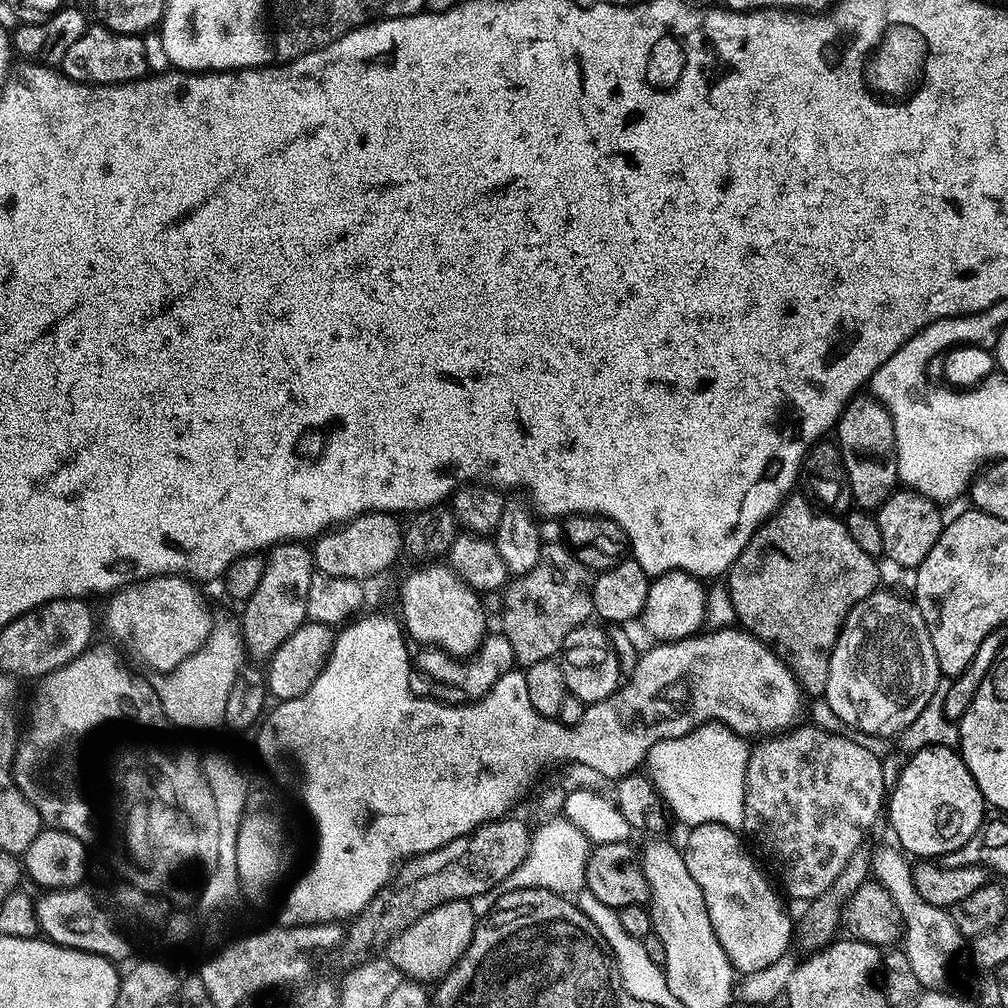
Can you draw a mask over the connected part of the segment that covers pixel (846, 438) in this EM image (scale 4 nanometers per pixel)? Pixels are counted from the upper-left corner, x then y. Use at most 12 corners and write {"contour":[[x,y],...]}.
{"contour":[[871,394],[836,423],[853,505],[898,488],[894,422]]}

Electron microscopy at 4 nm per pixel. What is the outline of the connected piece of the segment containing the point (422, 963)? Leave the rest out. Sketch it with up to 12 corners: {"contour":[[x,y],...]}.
{"contour":[[472,900],[430,910],[386,949],[409,981],[443,980],[476,933]]}

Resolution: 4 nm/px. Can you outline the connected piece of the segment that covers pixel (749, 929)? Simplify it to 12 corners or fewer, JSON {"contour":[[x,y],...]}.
{"contour":[[737,833],[682,844],[737,973],[789,955],[794,920]]}

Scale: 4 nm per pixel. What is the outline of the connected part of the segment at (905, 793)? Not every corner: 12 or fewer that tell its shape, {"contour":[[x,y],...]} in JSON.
{"contour":[[955,747],[911,753],[886,800],[916,858],[961,848],[986,819]]}

